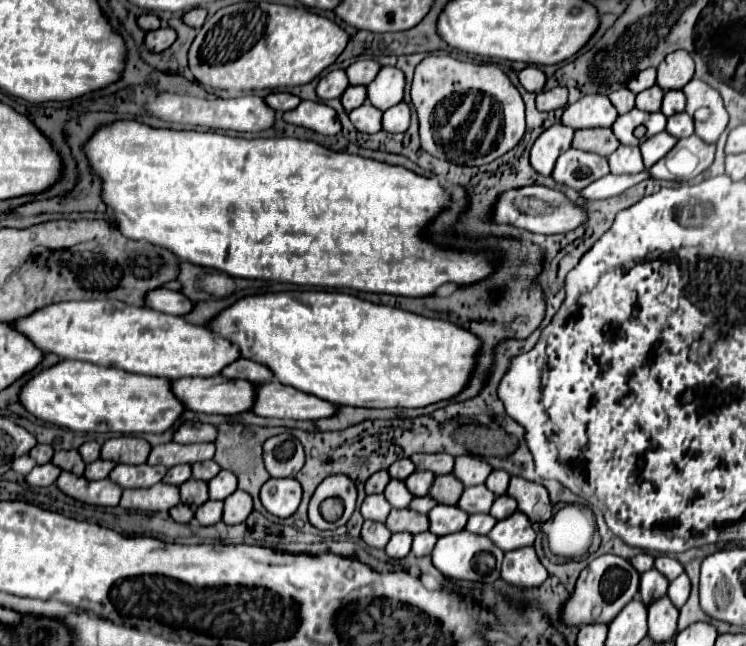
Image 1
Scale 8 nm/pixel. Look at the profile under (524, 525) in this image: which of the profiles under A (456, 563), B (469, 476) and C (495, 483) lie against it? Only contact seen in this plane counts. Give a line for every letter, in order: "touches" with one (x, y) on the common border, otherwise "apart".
A: touches (495, 544)
B: apart
C: apart

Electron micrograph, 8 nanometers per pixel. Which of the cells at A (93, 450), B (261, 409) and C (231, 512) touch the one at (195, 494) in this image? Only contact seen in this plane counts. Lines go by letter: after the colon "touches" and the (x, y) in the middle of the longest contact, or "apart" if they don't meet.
A: apart
B: apart
C: apart

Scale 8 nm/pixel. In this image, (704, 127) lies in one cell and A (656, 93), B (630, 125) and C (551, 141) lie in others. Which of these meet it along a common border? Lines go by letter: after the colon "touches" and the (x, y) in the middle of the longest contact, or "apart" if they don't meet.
A: apart
B: apart
C: apart

